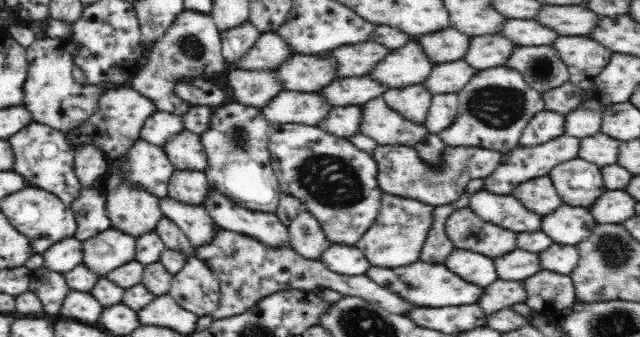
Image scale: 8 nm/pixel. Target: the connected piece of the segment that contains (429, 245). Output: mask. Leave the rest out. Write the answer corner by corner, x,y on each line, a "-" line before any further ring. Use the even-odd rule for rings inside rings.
453,202
449,205
442,205
442,208
436,210
436,222
431,224
430,230
426,234
426,240
419,254
420,261
427,264
443,263
448,254
455,249
450,239
446,236
444,224
447,220
446,216
449,216
449,213
456,210
456,208
458,208
458,204

